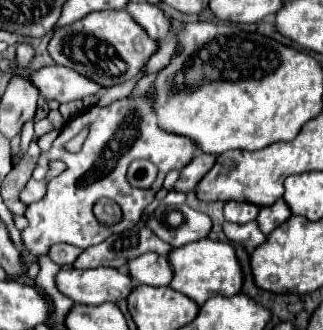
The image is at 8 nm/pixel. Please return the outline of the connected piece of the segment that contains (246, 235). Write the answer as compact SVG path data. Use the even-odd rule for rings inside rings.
M224 222L224 234L228 240L242 244L246 248L246 252L252 252L256 246L260 246L266 240L266 236L260 232L256 222L246 222L242 226L234 226L230 222ZM256 238L258 238L258 244L256 244Z

